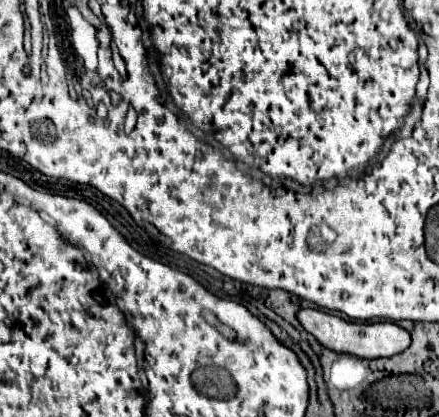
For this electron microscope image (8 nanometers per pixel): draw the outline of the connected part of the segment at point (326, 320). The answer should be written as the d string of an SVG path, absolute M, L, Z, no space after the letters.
M301 309L297 313L297 319L323 347L337 353L349 353L361 359L393 357L397 353L403 353L411 345L411 335L397 323L349 323L337 315L317 309Z

